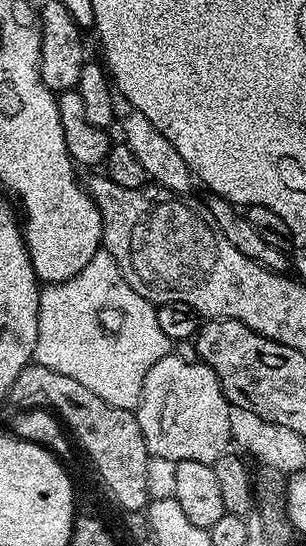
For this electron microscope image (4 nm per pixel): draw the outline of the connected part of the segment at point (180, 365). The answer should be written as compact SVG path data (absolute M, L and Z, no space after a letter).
M174 354L163 356L154 366L150 366L150 374L146 374L146 382L142 386L140 405L134 410L138 418L138 426L142 426L142 438L146 438L149 457L160 460L185 460L186 462L206 462L213 465L218 457L229 451L233 443L230 426L230 402L222 394L222 386L205 364L182 362Z

